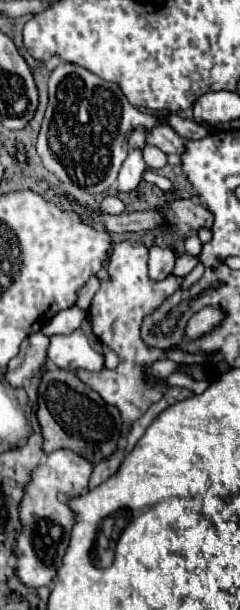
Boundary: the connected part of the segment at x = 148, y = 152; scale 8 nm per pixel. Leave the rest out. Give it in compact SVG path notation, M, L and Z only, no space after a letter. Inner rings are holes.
M144 145L143 158L150 169L162 169L167 164L167 155L151 145Z

